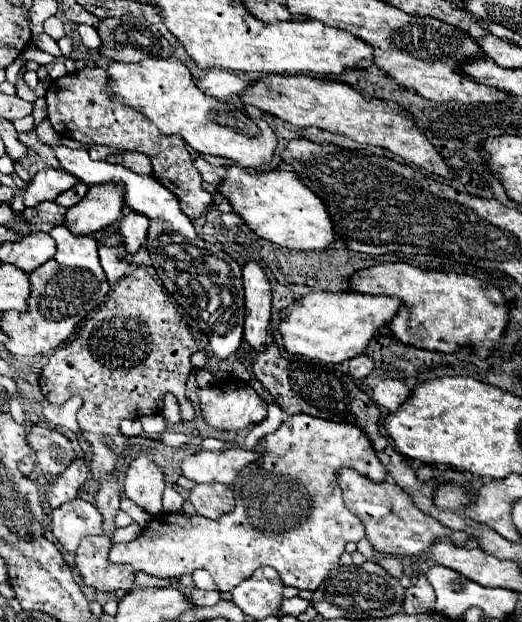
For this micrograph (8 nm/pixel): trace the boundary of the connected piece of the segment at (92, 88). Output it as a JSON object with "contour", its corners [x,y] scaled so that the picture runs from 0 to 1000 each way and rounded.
{"contour":[[[157,109],[146,119],[126,119],[103,129],[92,138],[88,164],[100,206],[111,215],[138,222],[161,235],[211,235],[222,241],[280,248],[291,260],[291,283],[341,318],[349,341],[364,354],[379,354],[398,341],[406,312],[387,305],[387,286],[372,270],[352,225],[345,219],[307,215],[303,206],[272,180],[261,180],[257,174],[218,161],[207,145],[207,125],[192,113],[199,109]]]}

